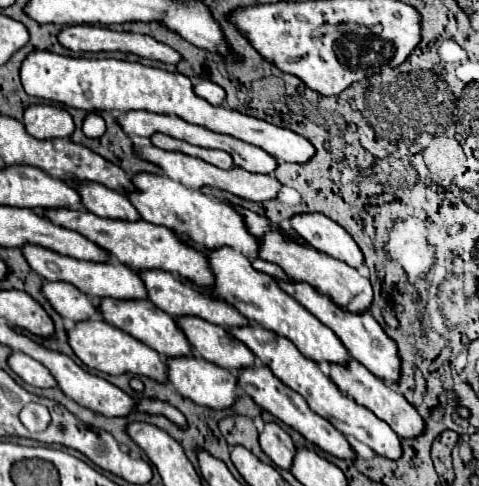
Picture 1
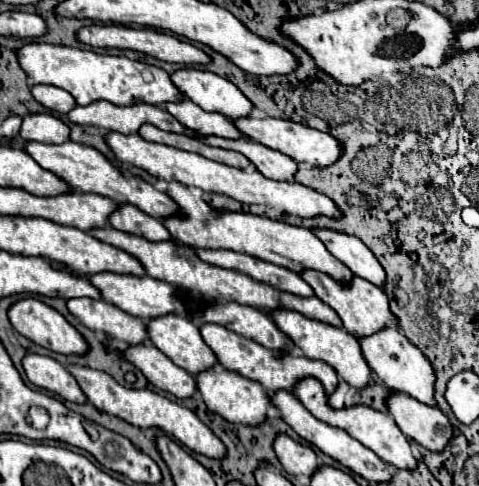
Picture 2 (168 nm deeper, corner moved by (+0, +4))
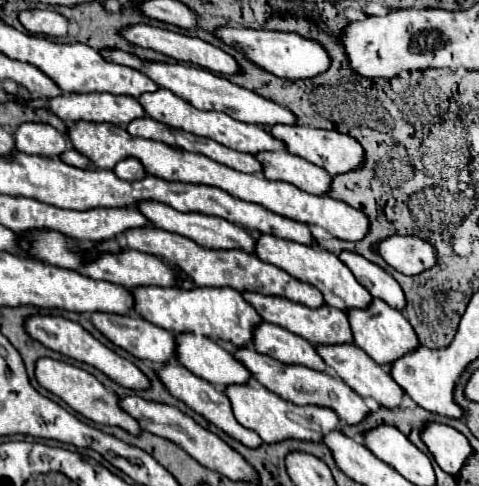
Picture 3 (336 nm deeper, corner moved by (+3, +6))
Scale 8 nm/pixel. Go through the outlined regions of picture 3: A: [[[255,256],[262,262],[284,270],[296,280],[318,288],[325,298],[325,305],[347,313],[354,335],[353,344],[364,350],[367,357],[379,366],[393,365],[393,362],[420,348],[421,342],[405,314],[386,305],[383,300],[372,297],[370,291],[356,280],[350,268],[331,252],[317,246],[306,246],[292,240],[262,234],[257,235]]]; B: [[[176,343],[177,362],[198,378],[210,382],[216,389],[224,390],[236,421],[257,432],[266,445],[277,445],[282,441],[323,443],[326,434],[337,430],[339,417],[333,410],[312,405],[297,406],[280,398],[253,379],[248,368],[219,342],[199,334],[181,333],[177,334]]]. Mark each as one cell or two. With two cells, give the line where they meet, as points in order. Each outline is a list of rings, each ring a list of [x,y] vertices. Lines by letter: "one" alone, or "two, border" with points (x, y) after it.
A: two, border (375, 298), (366, 309), (354, 308), (347, 313)
B: two, border (253, 380), (244, 384), (227, 385), (223, 389)

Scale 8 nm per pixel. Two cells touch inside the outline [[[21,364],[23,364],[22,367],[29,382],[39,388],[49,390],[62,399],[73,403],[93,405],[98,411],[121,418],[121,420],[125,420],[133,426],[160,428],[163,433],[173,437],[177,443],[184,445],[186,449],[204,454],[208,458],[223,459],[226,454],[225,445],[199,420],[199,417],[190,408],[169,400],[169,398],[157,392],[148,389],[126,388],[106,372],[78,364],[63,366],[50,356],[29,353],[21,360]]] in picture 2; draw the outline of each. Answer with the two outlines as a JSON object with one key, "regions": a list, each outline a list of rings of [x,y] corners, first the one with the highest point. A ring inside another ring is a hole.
{"regions":[[[[29,353],[21,360],[21,364],[29,382],[35,386],[49,390],[73,403],[88,404],[75,377],[71,376],[66,368],[54,358]]],[[[78,364],[65,365],[64,367],[77,380],[77,384],[85,394],[88,404],[93,405],[98,411],[121,418],[121,420],[140,428],[160,428],[163,433],[173,437],[177,443],[184,445],[186,449],[204,454],[208,458],[223,459],[225,456],[225,445],[199,420],[199,417],[190,408],[148,389],[126,388],[101,370]]]]}

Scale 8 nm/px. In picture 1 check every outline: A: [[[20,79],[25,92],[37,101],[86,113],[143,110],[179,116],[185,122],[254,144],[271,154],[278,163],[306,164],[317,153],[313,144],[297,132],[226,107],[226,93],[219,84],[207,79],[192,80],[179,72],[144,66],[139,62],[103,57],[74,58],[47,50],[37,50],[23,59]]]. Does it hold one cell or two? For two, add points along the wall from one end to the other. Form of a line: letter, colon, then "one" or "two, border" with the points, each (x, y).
A: two, border (193, 80), (192, 89), (200, 97), (214, 105), (224, 104)

